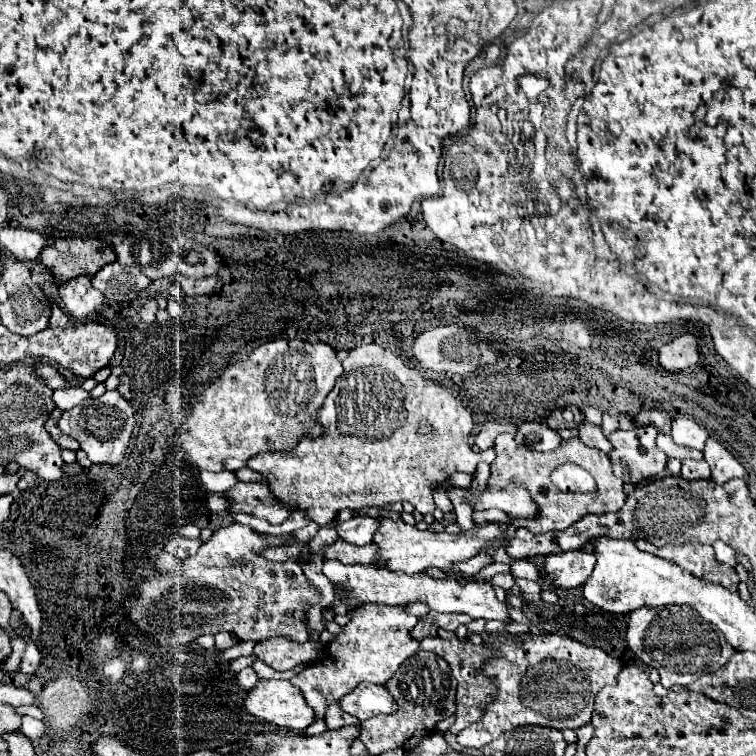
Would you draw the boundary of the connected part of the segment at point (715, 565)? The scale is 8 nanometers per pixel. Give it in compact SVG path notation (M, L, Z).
M644 538L634 540L634 544L640 550L652 552L652 554L684 568L686 572L690 572L692 576L698 576L700 580L708 578L714 584L720 584L730 592L738 592L740 578L738 578L736 570L732 566L724 566L724 564L716 562L712 546L706 546L706 544L678 544L678 546L672 546L670 544L670 546L658 548Z

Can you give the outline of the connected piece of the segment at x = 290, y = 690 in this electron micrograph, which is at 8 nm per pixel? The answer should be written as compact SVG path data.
M258 680L242 704L252 716L288 730L304 730L314 722L312 708L288 680Z

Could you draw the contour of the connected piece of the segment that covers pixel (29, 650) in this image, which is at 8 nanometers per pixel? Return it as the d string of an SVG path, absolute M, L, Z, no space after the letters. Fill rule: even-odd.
M30 640L26 644L28 646L26 646L26 652L22 656L22 664L20 664L20 670L18 672L32 674L32 672L36 672L38 664L40 664L40 656L38 656L38 648L34 648L34 644L30 644Z

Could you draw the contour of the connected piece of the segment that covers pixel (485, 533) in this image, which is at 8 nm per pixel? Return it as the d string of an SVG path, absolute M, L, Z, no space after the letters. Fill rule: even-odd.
M380 518L380 526L378 526L372 542L378 546L376 566L386 566L388 570L402 570L406 574L418 574L418 572L424 572L428 566L438 566L446 574L462 580L464 576L452 572L452 562L468 560L482 549L490 549L490 546L500 538L504 538L504 528L498 524L482 524L482 526L472 528L470 532L448 534L445 531L430 532L424 530L422 532L416 526L410 526L402 520Z

